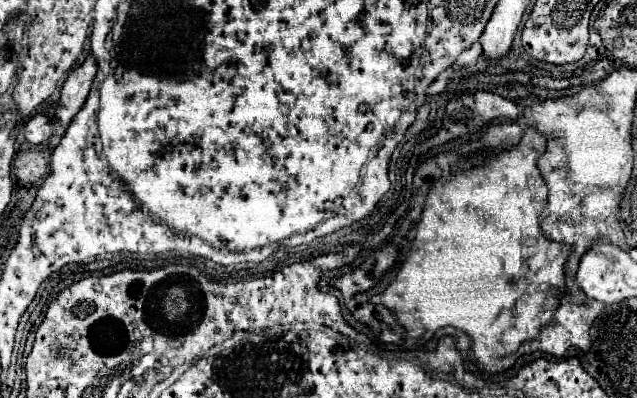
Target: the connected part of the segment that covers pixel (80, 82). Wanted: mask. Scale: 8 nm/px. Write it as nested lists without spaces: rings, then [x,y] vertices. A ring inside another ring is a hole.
[[[90,54],[80,66],[76,66],[68,74],[68,78],[62,86],[60,104],[56,108],[56,122],[60,126],[68,126],[72,122],[72,118],[80,112],[80,108],[86,102],[86,96],[90,92],[96,72],[98,72],[98,64],[96,64],[96,58]]]

